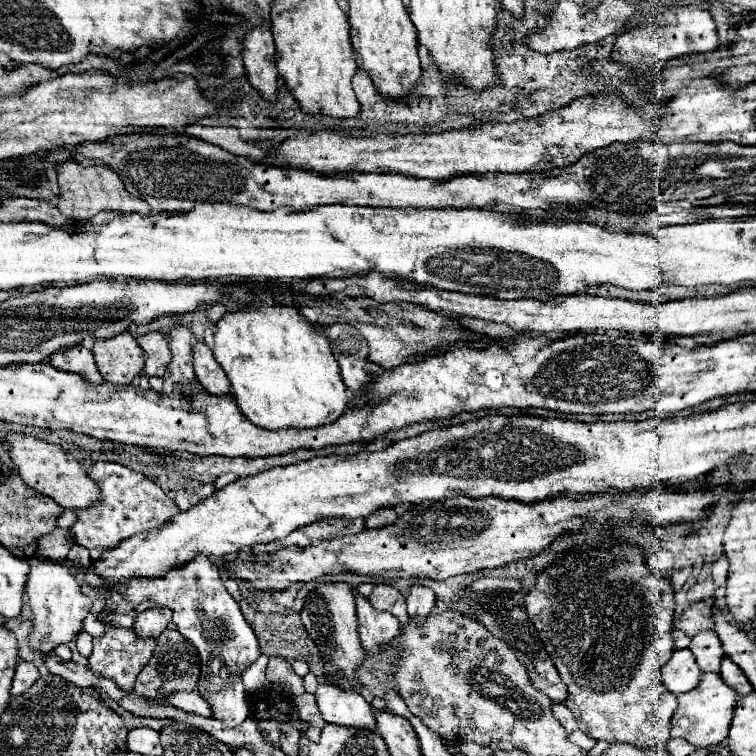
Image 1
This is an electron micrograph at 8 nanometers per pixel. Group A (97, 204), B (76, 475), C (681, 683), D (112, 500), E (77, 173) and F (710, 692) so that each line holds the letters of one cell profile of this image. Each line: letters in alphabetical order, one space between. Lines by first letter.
A E
B
C
D
F

